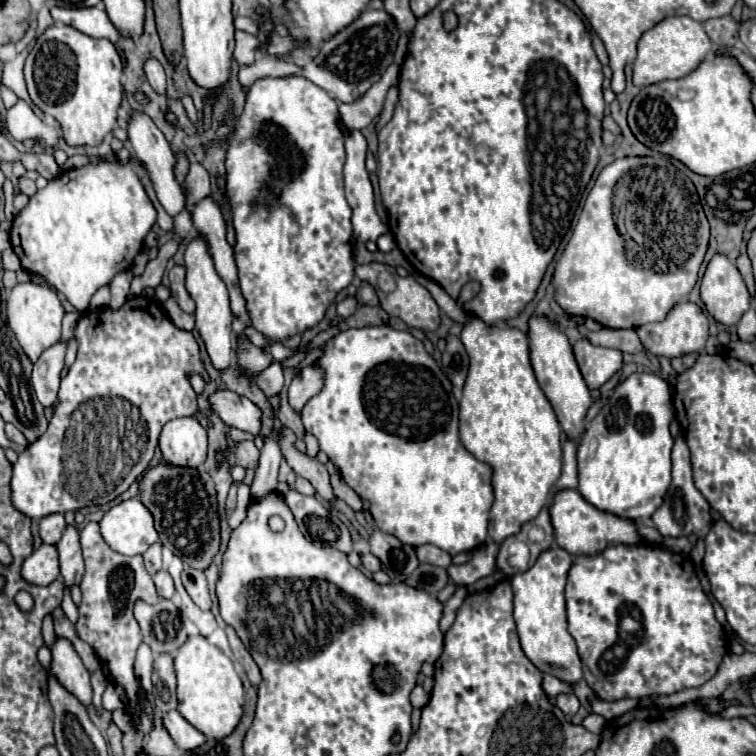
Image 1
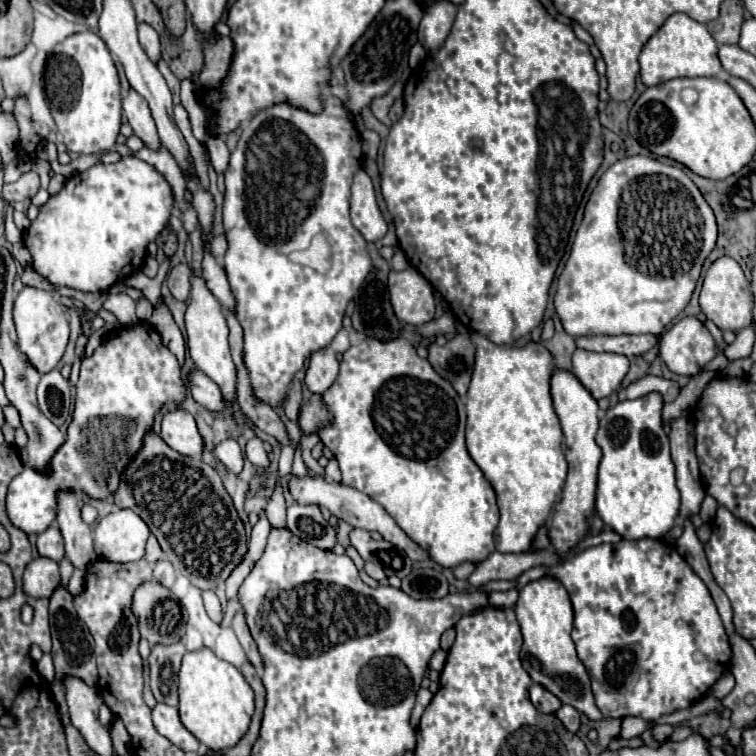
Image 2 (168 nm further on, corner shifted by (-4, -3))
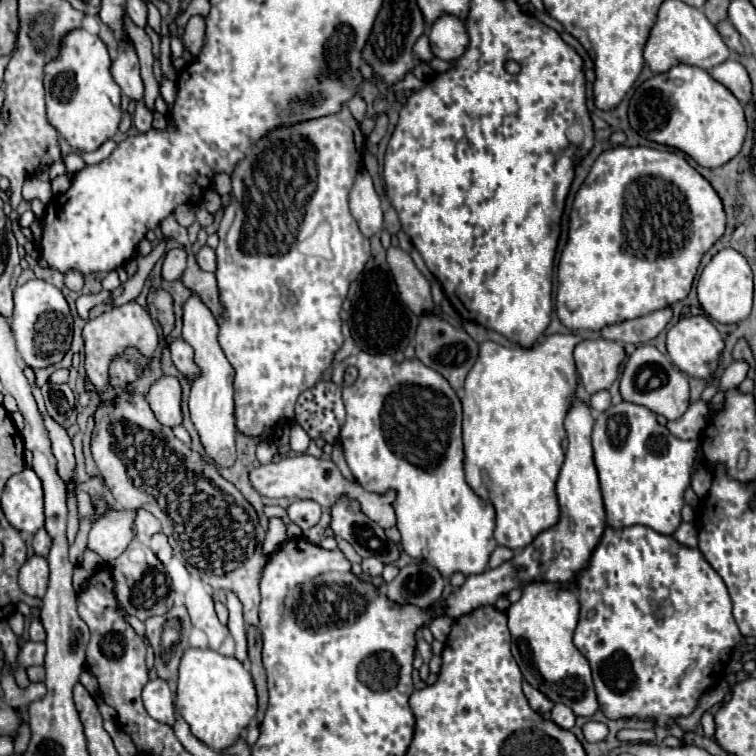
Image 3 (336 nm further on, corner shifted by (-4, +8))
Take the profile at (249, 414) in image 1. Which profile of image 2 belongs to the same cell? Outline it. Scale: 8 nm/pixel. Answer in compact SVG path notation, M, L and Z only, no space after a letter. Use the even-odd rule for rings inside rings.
M190 371L188 373L188 387L190 387L190 393L194 397L196 403L204 405L208 411L224 411L224 399L222 399L222 393L218 389L218 385L208 379L202 371Z

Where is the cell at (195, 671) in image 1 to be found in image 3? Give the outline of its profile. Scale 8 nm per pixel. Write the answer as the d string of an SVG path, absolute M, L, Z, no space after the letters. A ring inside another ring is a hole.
M188 648L180 662L176 708L192 728L192 734L212 750L232 746L238 734L256 716L256 688L246 666L210 648Z

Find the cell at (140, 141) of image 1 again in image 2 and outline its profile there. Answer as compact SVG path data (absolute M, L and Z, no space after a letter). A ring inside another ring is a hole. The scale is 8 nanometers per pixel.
M130 89L122 97L122 109L124 109L126 117L128 117L128 123L134 129L134 135L138 135L144 141L146 147L158 149L160 139L158 139L158 133L156 133L156 125L154 125L150 107L148 107L148 101L142 95L138 95L136 91Z

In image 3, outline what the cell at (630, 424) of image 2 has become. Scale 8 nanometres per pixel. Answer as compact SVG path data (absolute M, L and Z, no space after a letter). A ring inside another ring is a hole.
M622 400L602 412L592 432L594 462L598 468L606 522L620 530L634 524L648 526L660 534L674 534L680 526L684 490L690 484L690 468L700 446L690 446L658 424L650 408Z

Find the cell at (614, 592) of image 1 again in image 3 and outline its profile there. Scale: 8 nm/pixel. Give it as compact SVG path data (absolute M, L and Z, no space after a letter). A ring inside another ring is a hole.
M606 526L586 568L580 570L578 576L574 578L574 592L578 594L578 600L580 600L580 620L578 620L578 626L574 632L574 644L590 662L592 678L594 678L594 686L596 686L596 694L598 694L598 704L600 704L600 710L608 718L652 716L660 724L666 724L666 722L674 724L676 716L688 716L696 708L696 702L700 700L700 696L706 690L714 688L722 680L720 674L724 670L724 664L728 664L728 660L730 660L730 652L742 642L742 634L736 628L736 622L732 616L732 602L730 602L726 584L724 584L724 580L720 580L718 572L704 560L702 552L698 548L688 548L688 546L680 544L670 534L660 534L646 526L630 526L630 528L622 528L622 530L614 530L614 528Z

